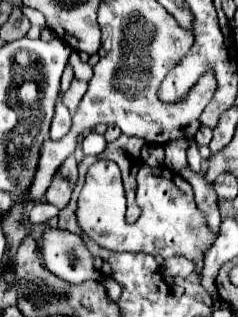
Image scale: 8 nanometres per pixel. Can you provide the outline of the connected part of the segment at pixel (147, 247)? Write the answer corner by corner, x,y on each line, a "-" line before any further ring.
98,161
88,169
84,189
78,199
78,223
86,237
94,239
99,246
116,252
150,253
174,257
184,255
194,261
196,273
202,273
204,255
212,247
216,233
206,225
204,213
198,209
194,201
194,191
188,181
184,181
176,171
168,167
148,167
142,165
138,171
138,207
142,215
136,223
128,225
122,213
124,195
122,195
122,179
120,169
112,161

